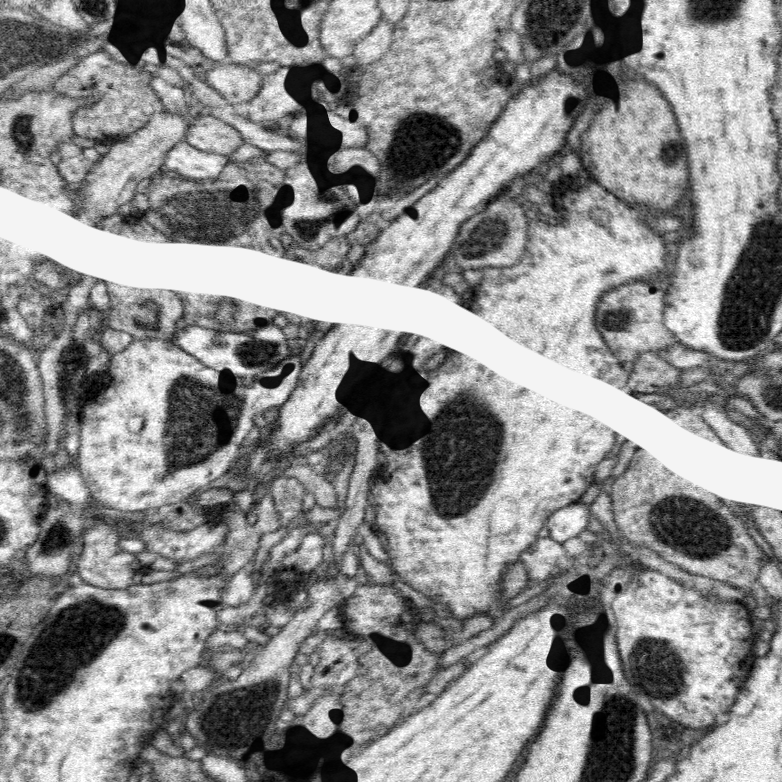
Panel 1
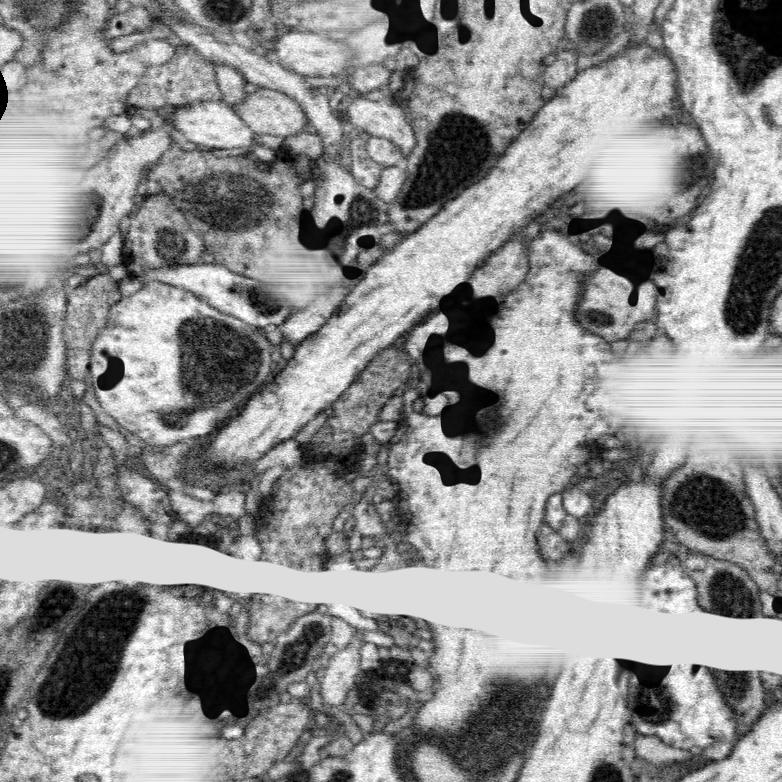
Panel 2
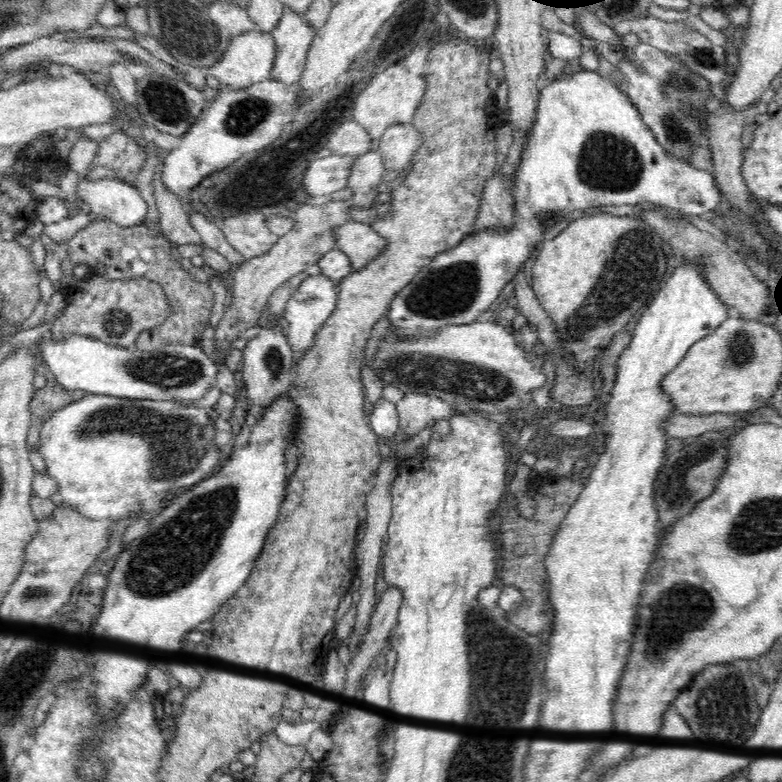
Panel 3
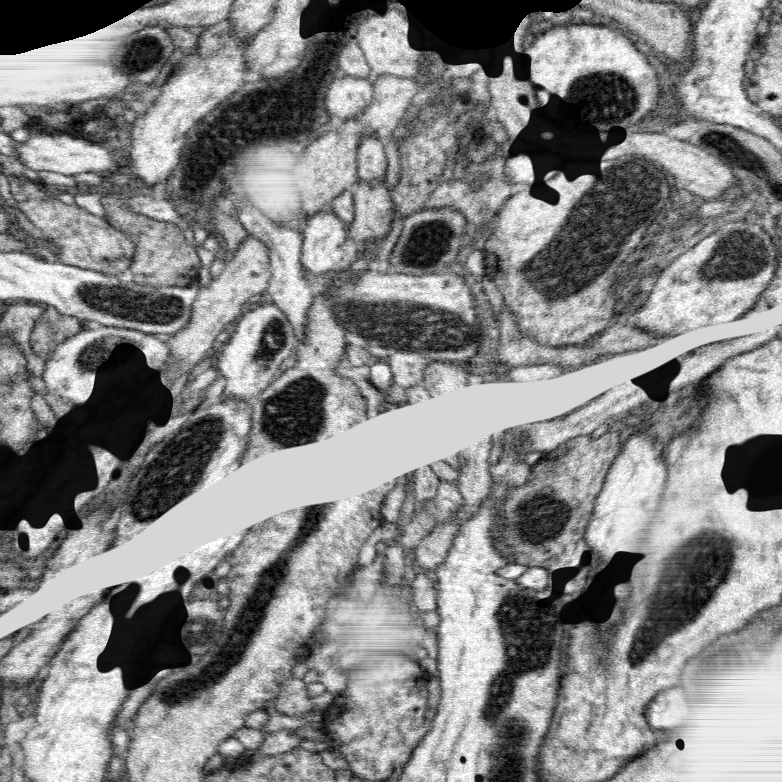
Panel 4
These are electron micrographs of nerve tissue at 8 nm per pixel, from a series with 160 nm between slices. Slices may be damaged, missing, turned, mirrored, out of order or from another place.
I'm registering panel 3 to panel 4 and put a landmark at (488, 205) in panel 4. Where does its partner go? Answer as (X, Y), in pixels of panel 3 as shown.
(513, 252)

